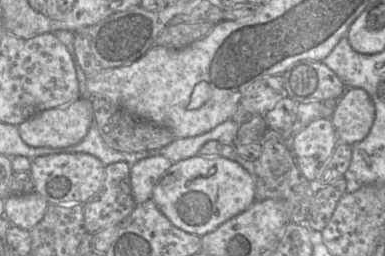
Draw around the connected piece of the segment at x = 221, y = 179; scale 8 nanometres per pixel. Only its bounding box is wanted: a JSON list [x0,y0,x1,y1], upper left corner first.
[151,154,256,237]

